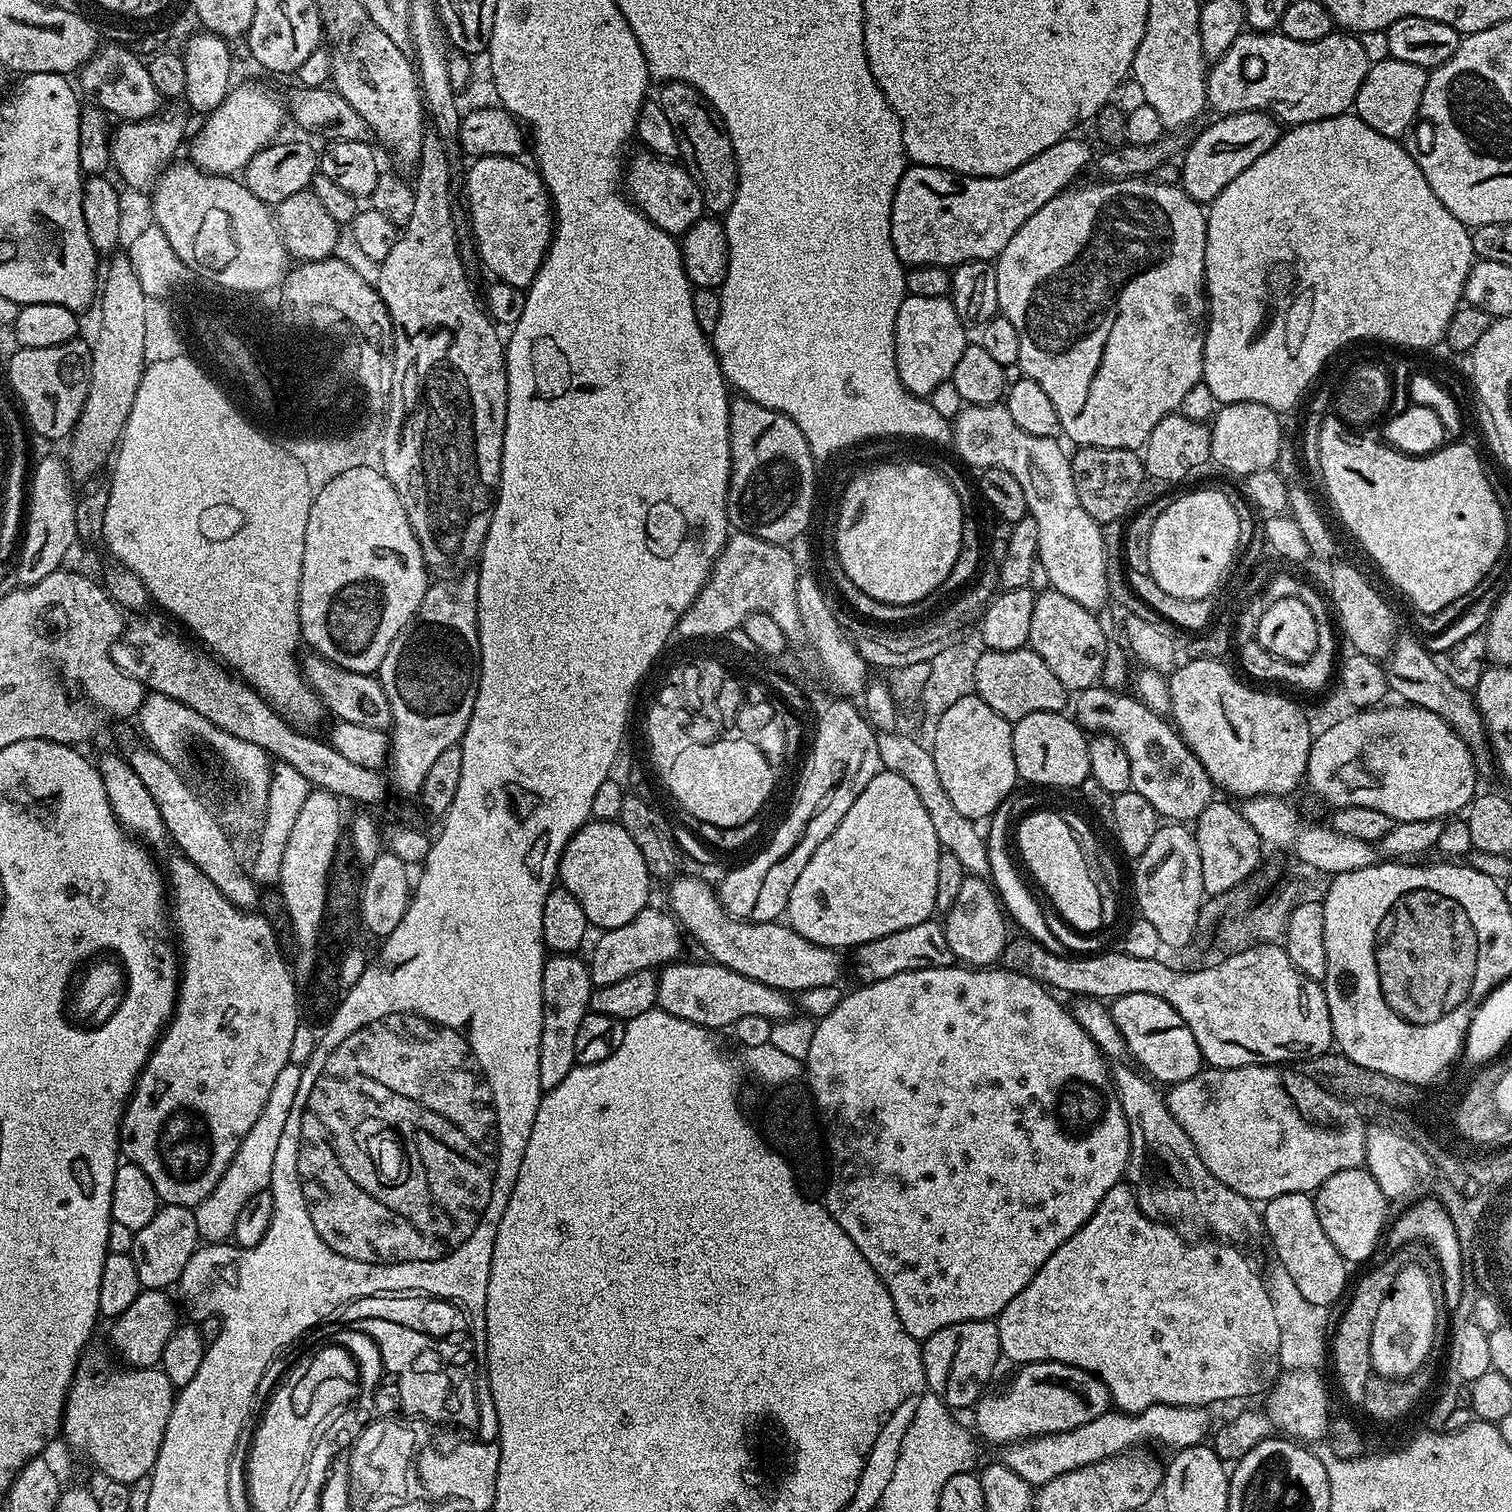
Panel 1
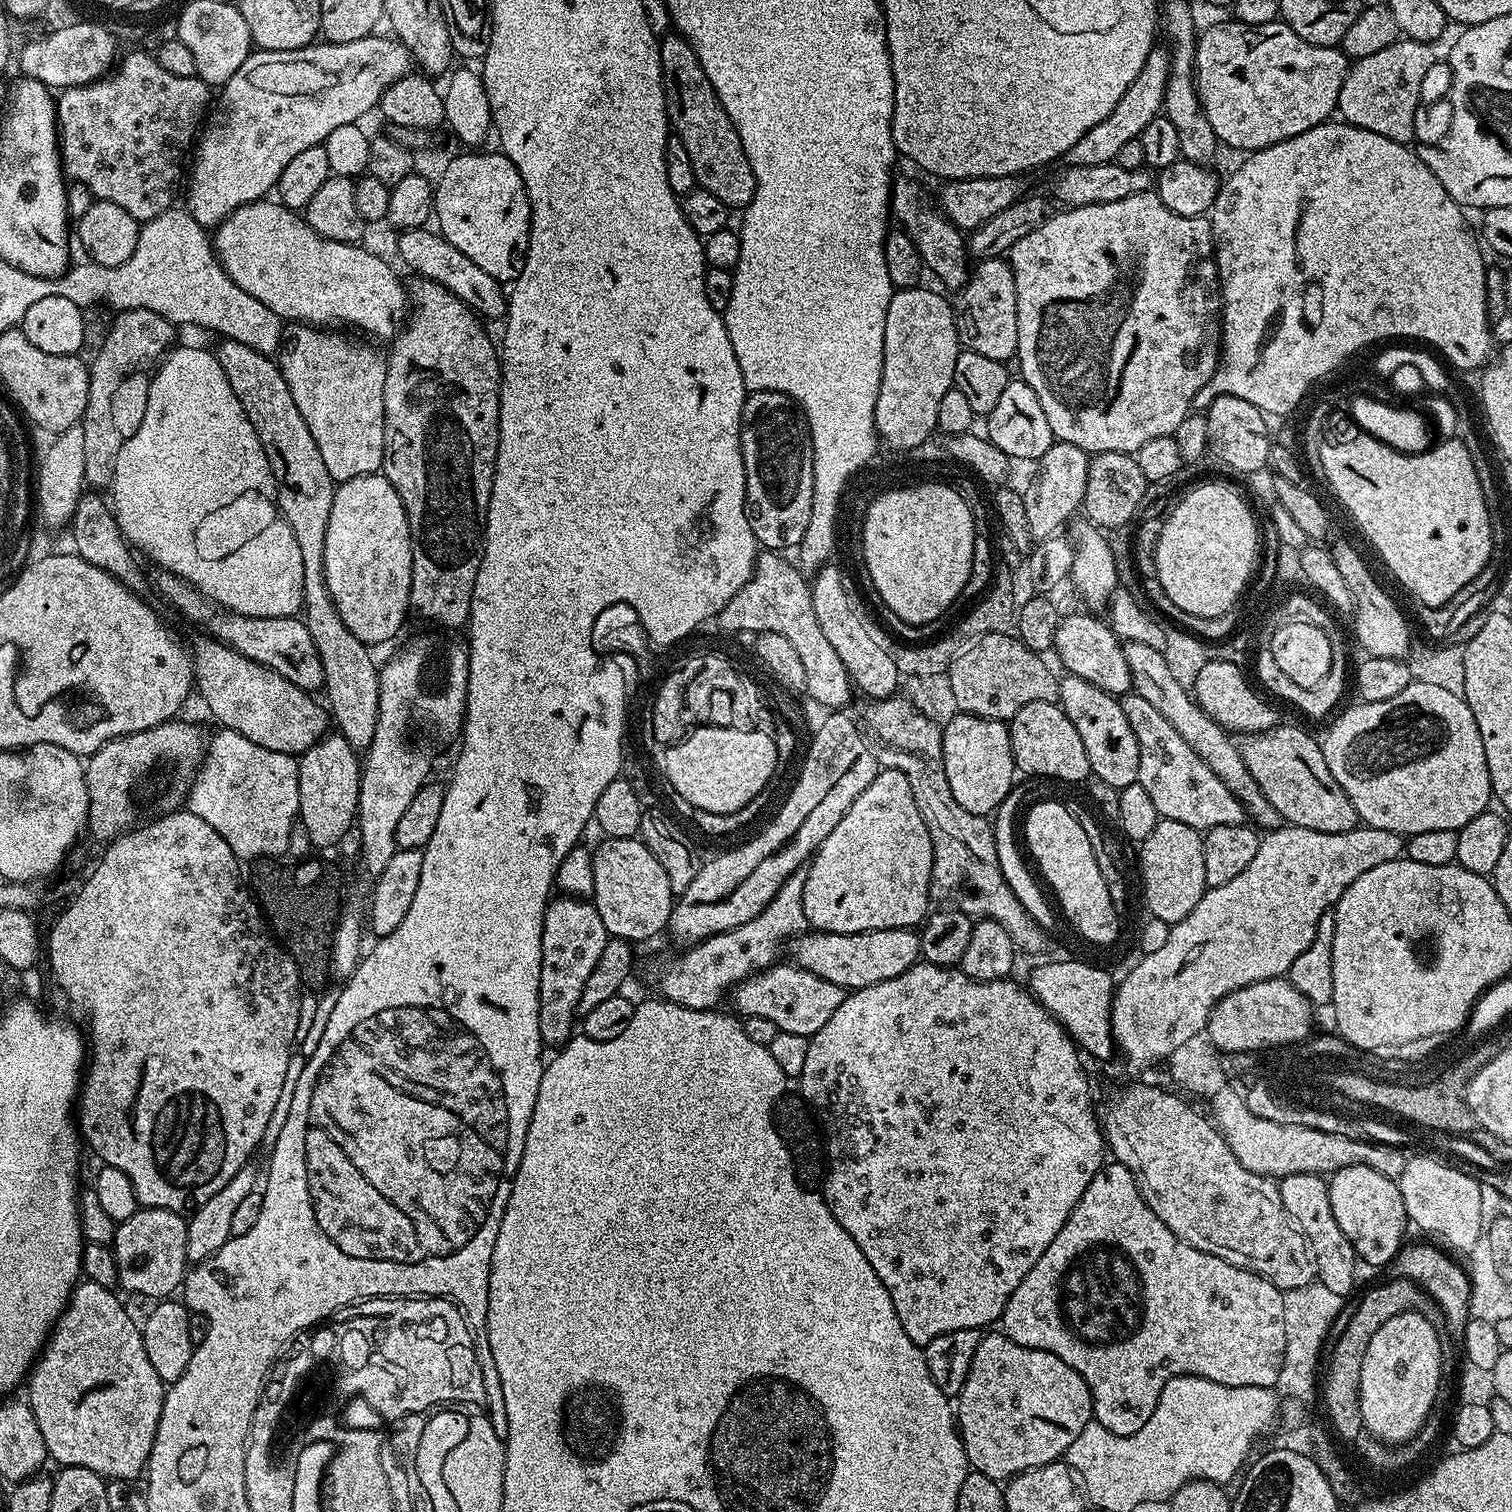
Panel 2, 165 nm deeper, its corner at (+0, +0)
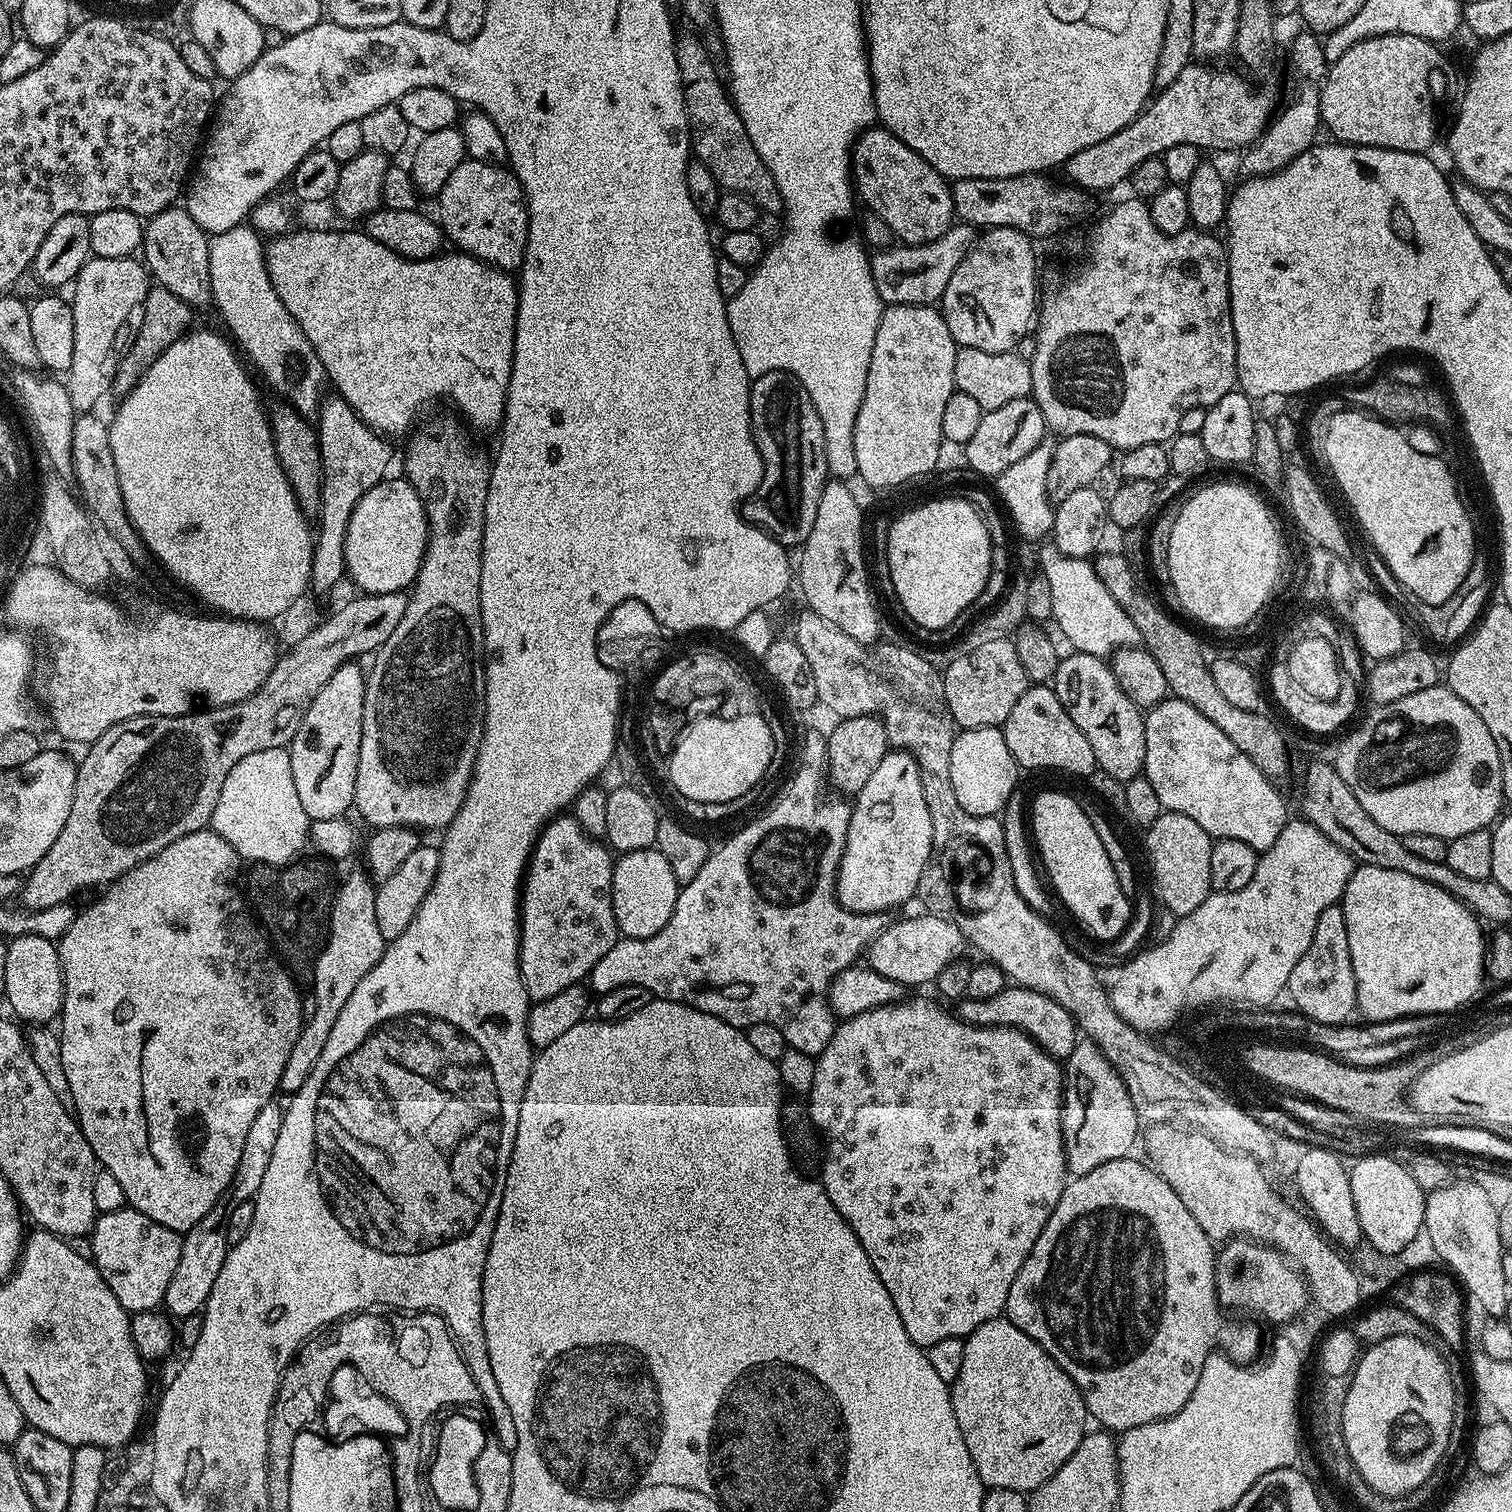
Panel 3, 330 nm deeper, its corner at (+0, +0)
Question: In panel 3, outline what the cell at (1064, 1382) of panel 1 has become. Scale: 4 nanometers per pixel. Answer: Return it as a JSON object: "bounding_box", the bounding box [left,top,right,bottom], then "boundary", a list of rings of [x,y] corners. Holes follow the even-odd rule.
{"bounding_box":[950,1318,1090,1494],"boundary":[[[1006,1318],[982,1322],[982,1326],[978,1326],[978,1330],[971,1332],[964,1340],[962,1370],[958,1370],[958,1378],[950,1385],[950,1391],[952,1405],[954,1406],[954,1418],[958,1418],[958,1430],[962,1430],[966,1450],[970,1450],[974,1470],[978,1470],[978,1478],[982,1478],[985,1489],[1001,1488],[1002,1490],[1014,1490],[1025,1494],[1035,1492],[1038,1486],[1042,1486],[1042,1482],[1049,1480],[1070,1459],[1074,1450],[1078,1450],[1078,1446],[1083,1442],[1086,1435],[1084,1423],[1089,1423],[1090,1420],[1082,1394],[1070,1378],[1070,1374],[1066,1374],[1066,1370],[1062,1370],[1062,1366],[1058,1366],[1058,1362],[1054,1358],[1050,1358],[1050,1354],[1046,1354],[1046,1350],[1042,1350],[1042,1346],[1038,1342],[1034,1342],[1034,1338],[1030,1338],[1030,1334],[1018,1330],[1018,1326],[1014,1326],[1014,1322],[1010,1322]]]}

